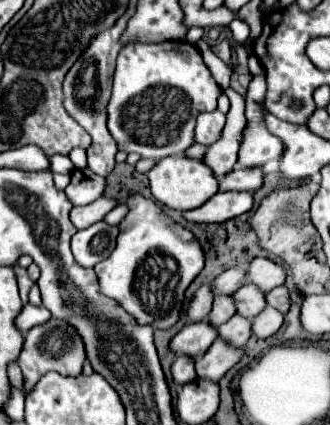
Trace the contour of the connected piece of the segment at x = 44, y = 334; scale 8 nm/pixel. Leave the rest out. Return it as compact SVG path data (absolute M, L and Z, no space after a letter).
M48 320L46 324L36 326L34 330L26 332L26 340L24 340L24 348L22 354L18 358L18 366L24 372L26 378L26 392L32 390L32 386L46 374L46 372L58 372L62 376L78 376L82 372L82 364L84 364L84 344L82 338L76 334L76 330L72 330L72 326L68 326L62 320Z

